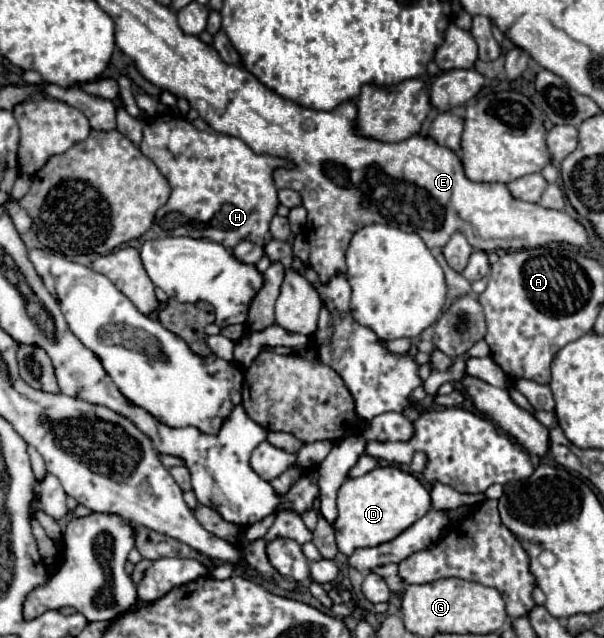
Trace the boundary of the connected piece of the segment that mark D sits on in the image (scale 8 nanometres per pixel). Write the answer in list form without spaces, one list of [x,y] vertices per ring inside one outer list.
[[[377,466],[359,478],[349,478],[339,488],[337,510],[339,518],[333,524],[337,546],[339,552],[351,556],[357,548],[371,548],[397,538],[431,510],[431,496],[413,474],[397,466]]]

